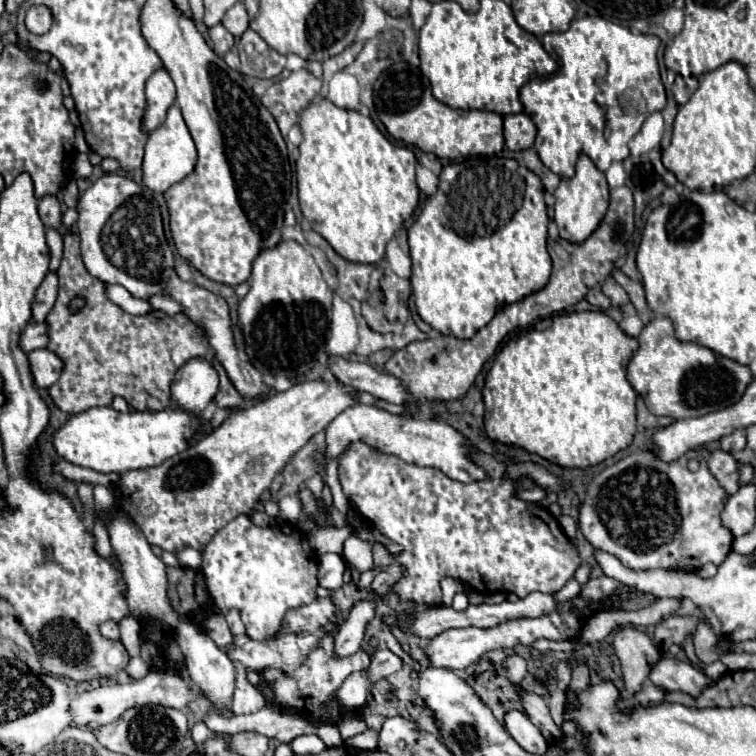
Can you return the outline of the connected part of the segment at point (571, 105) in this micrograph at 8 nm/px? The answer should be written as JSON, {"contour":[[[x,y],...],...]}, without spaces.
{"contour":[[[586,16],[574,18],[566,32],[546,34],[546,40],[542,36],[542,46],[544,42],[546,52],[558,60],[556,72],[548,78],[530,80],[520,88],[524,112],[538,128],[534,150],[538,152],[542,164],[560,178],[574,176],[574,164],[582,154],[586,154],[598,170],[606,172],[612,162],[622,162],[630,156],[628,142],[638,134],[650,114],[660,112],[666,106],[666,92],[660,80],[656,58],[660,38],[652,34],[632,34],[628,28],[622,28],[600,16]]]}

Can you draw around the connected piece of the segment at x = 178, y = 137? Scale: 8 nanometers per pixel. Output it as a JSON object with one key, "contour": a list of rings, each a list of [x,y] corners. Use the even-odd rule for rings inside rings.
{"contour":[[[174,104],[174,106],[170,106],[166,120],[148,136],[148,142],[144,148],[144,164],[142,164],[144,184],[150,190],[162,194],[174,182],[180,182],[184,176],[188,176],[194,170],[194,164],[196,164],[194,140],[190,136],[190,130],[188,130],[184,118],[182,118],[180,108]]]}

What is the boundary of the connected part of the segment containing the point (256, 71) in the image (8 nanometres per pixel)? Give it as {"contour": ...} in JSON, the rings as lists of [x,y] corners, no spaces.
{"contour":[[[246,30],[238,44],[240,52],[240,72],[254,78],[276,78],[284,66],[286,56],[270,48],[254,30]]]}

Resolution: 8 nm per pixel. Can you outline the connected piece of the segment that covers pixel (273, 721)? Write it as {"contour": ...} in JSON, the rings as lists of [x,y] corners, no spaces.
{"contour":[[[262,708],[254,714],[246,714],[246,716],[232,716],[232,718],[226,718],[222,714],[216,714],[216,712],[204,712],[204,724],[214,730],[214,732],[228,732],[228,734],[238,734],[238,732],[260,732],[268,738],[278,738],[280,742],[292,742],[294,738],[302,736],[302,734],[316,734],[320,736],[326,746],[340,746],[342,744],[342,738],[340,738],[340,732],[336,730],[336,724],[334,722],[312,722],[310,718],[304,718],[304,716],[298,716],[298,714],[278,714],[270,708]]]}

